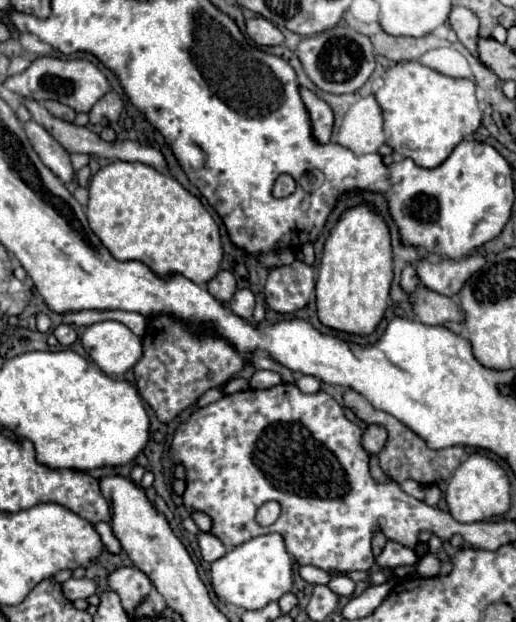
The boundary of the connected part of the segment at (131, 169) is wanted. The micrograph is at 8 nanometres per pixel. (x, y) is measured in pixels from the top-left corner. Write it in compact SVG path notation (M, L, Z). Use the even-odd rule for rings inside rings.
M119 160L101 168L89 184L87 220L91 230L117 260L139 260L147 264L159 278L183 274L195 284L207 284L219 272L219 264L223 258L219 226L197 196L187 192L173 176L161 174L147 164Z

